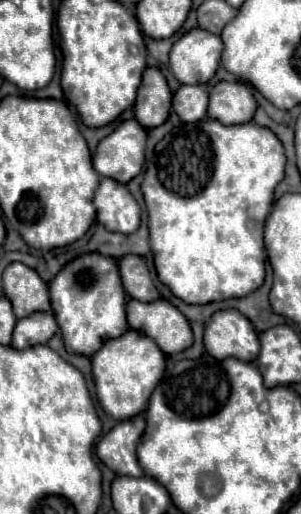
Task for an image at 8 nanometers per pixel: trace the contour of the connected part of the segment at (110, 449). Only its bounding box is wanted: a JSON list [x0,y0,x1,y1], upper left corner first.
[95,415,145,477]

